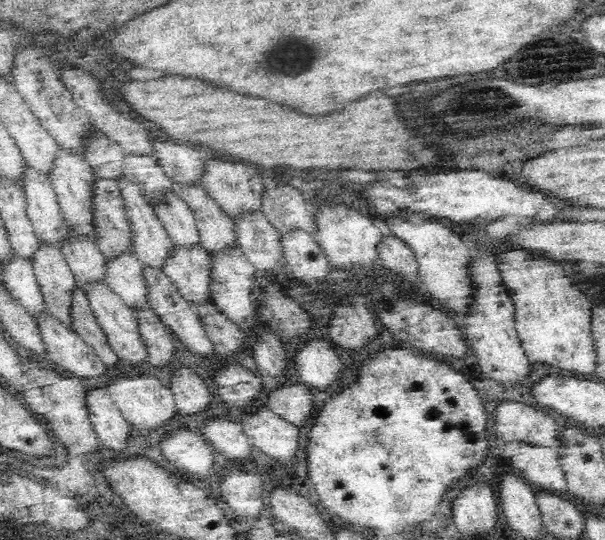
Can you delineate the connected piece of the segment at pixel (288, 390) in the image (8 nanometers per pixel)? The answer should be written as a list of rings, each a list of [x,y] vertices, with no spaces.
[[[290,377],[285,385],[269,395],[269,408],[296,429],[306,427],[314,417],[314,397],[303,383]]]

